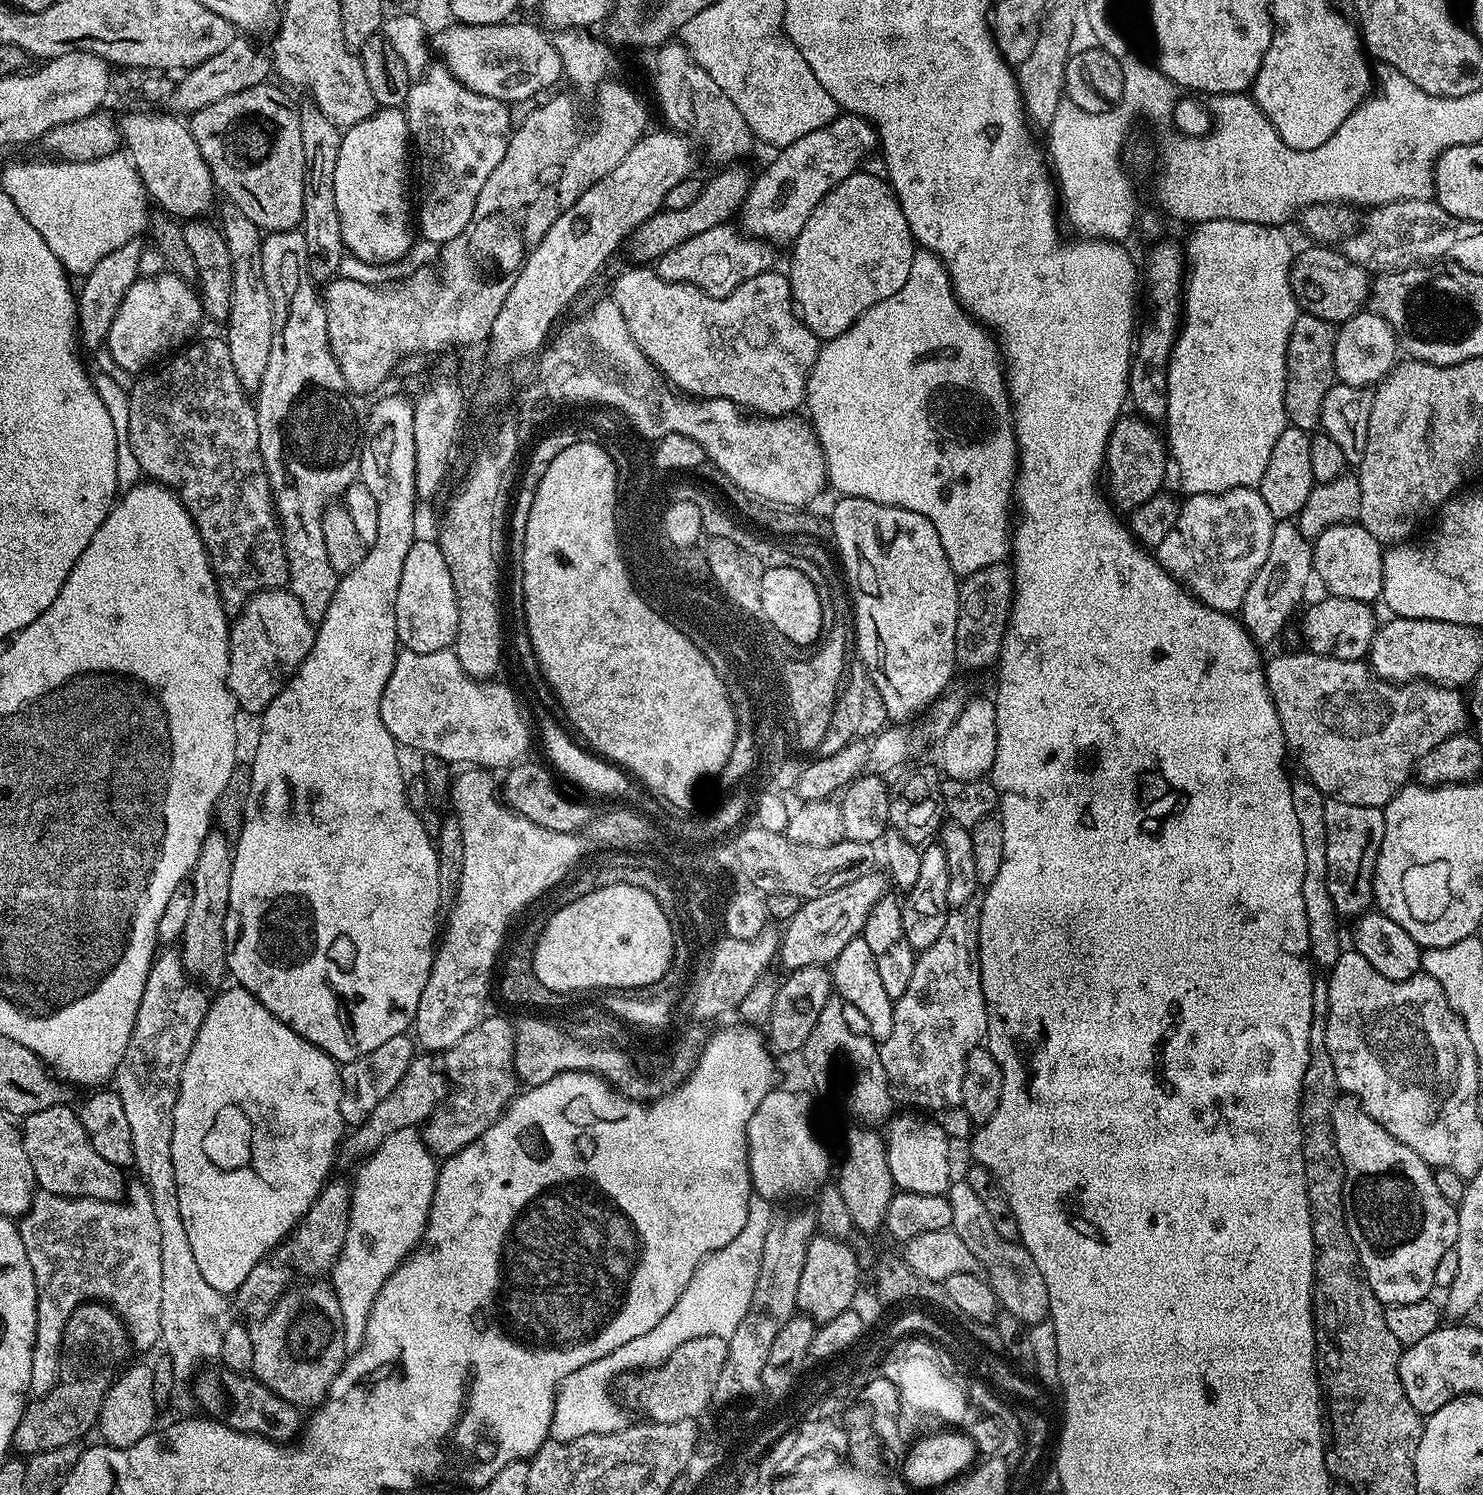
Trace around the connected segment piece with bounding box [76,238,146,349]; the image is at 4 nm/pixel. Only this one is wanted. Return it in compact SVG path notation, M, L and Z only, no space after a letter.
M137 238L126 242L126 246L118 246L118 250L110 250L88 276L83 277L78 288L78 305L76 308L76 322L78 325L78 340L85 349L96 348L107 341L110 326L114 326L114 318L118 314L118 306L122 306L122 298L126 298L126 290L134 286L136 280L141 279L139 258L143 256L146 244Z

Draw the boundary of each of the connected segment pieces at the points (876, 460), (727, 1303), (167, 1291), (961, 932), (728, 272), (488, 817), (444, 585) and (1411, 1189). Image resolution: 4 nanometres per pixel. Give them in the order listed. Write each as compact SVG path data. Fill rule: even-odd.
M918 250L914 254L914 262L910 266L910 278L906 278L906 286L902 286L902 290L898 290L898 294L890 294L890 298L882 298L882 302L878 302L874 306L870 306L870 310L866 310L853 322L849 328L842 334L838 334L833 340L825 340L819 345L816 353L816 361L808 375L806 382L807 415L810 417L810 423L816 437L820 439L820 445L824 451L826 458L826 466L828 467L828 484L837 488L840 496L857 496L858 498L866 498L870 502L878 502L886 506L894 506L895 508L905 508L906 510L914 510L918 514L922 514L926 518L930 518L930 522L934 522L934 530L938 530L938 538L942 538L942 550L946 550L946 558L950 562L950 566L956 572L957 577L963 578L974 574L978 570L982 570L991 564L1001 563L1009 555L1010 552L1010 524L1008 528L1008 511L1014 508L1014 485L1016 482L1016 469L1018 467L1018 449L1016 447L1016 429L1012 426L1012 418L1010 415L1010 401L1008 399L1008 382L1006 379L1005 369L1002 367L1002 353L998 347L997 341L986 331L983 324L972 319L965 312L959 300L956 298L956 292L952 288L952 279L948 276L948 271L944 269L943 260L938 259L933 252L925 252Z
M753 1195L748 1203L746 1226L742 1226L740 1233L729 1244L708 1253L707 1258L697 1266L686 1290L682 1290L682 1298L674 1302L670 1314L666 1314L662 1322L646 1330L646 1334L638 1334L638 1338L618 1346L618 1350L606 1354L606 1358L598 1358L598 1362L590 1362L582 1366L582 1370L574 1370L574 1374L560 1383L556 1389L554 1414L548 1431L551 1439L570 1442L590 1434L617 1432L625 1427L626 1419L625 1409L618 1403L614 1392L608 1389L615 1376L623 1372L636 1374L658 1367L666 1362L666 1358L670 1358L670 1354L674 1354L674 1350L678 1350L678 1346L682 1346L682 1342L690 1342L690 1338L727 1338L734 1334L734 1330L738 1330L738 1322L746 1318L746 1310L750 1310L750 1302L754 1298L754 1282L758 1282L758 1270L762 1262L762 1245L766 1242L766 1230L770 1230L774 1219L772 1206L771 1199Z
M164 951L152 961L152 969L142 990L142 1002L138 1006L138 1018L134 1022L132 1037L126 1046L126 1054L122 1054L122 1062L114 1077L114 1090L118 1098L122 1098L126 1119L130 1121L130 1142L134 1142L134 1172L140 1175L137 1176L139 1183L146 1186L154 1202L158 1234L162 1234L162 1344L168 1347L167 1355L177 1377L184 1378L188 1375L191 1377L197 1371L196 1364L203 1360L215 1361L219 1357L222 1338L226 1338L226 1330L234 1323L234 1316L230 1311L229 1297L214 1290L214 1286L210 1286L210 1282L202 1278L202 1270L198 1270L198 1262L194 1262L194 1250L190 1250L190 1238L186 1238L186 1226L182 1226L182 1210L178 1210L178 1186L174 1178L172 1157L174 1106L178 1102L180 1075L186 1062L186 1054L190 1054L190 1046L194 1046L194 1038L208 1013L209 1003L204 998L205 989L184 968L179 951Z
M975 907L954 908L949 911L946 918L946 926L942 926L942 934L938 934L938 939L934 941L934 946L923 949L916 957L914 975L906 986L906 994L902 998L894 1001L893 1006L893 1026L888 1038L878 1044L880 1050L880 1061L882 1070L886 1070L888 1087L892 1089L892 1099L897 1105L909 1104L912 1110L922 1110L918 1108L959 1108L962 1102L962 1074L966 1070L966 1058L970 1050L981 1047L982 1041L988 1034L988 1003L982 990L982 974L980 973L980 913Z
M731 223L719 224L694 234L694 238L686 238L682 246L674 246L674 250L655 261L654 271L666 282L689 284L702 289L707 296L725 296L742 286L742 282L773 271L776 256L772 252L773 245L763 239L753 238Z
M468 766L457 771L451 781L450 808L462 830L462 882L458 886L458 898L447 913L448 929L445 932L443 929L442 939L435 949L426 990L422 990L414 1021L414 1036L419 1047L432 1054L447 1052L450 1046L470 1034L470 1030L474 1030L474 1026L484 1020L489 1011L488 983L491 980L493 983L492 967L495 964L497 967L502 952L500 943L508 932L508 923L516 915L519 917L544 892L559 885L567 877L564 875L575 864L581 863L586 847L579 835L546 830L546 826L538 826L538 822L530 822L525 816L518 815L504 803L498 791L497 777L495 780L492 776L495 775L491 771L479 766Z
M417 538L410 546L410 554L406 554L406 562L402 562L402 582L398 582L396 595L396 639L407 651L434 654L451 649L457 634L458 598L454 594L454 582L446 567L446 558L442 558L442 550L435 539Z
M1337 1095L1334 1102L1334 1138L1338 1154L1344 1167L1344 1213L1354 1238L1354 1246L1364 1267L1364 1277L1370 1282L1370 1290L1380 1303L1405 1304L1429 1299L1436 1271L1444 1260L1444 1255L1456 1247L1458 1238L1457 1205L1451 1204L1438 1190L1433 1169L1410 1146L1398 1142L1362 1106L1357 1096Z

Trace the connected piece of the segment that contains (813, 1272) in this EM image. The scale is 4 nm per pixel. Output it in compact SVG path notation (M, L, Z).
M817 1234L812 1237L806 1250L806 1266L802 1266L802 1282L798 1282L796 1307L805 1316L811 1316L816 1322L834 1318L853 1307L852 1299L856 1296L856 1279L860 1276L860 1264L856 1261L856 1252L851 1243L836 1239L835 1236Z

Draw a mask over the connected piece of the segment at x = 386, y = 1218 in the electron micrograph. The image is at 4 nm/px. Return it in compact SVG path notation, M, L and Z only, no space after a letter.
M407 1128L406 1130L398 1130L394 1134L390 1134L390 1138L386 1138L386 1142L382 1142L382 1146L378 1146L378 1150L373 1152L359 1165L360 1173L357 1174L356 1180L352 1184L352 1205L348 1211L348 1229L346 1230L346 1242L342 1246L342 1254L336 1259L336 1266L330 1273L330 1283L336 1290L338 1298L338 1306L342 1306L342 1326L344 1327L344 1343L349 1349L355 1350L359 1348L360 1343L364 1341L366 1334L366 1322L370 1318L370 1312L376 1301L376 1295L382 1290L384 1283L392 1277L394 1270L398 1270L398 1266L404 1263L413 1252L416 1251L418 1245L423 1241L424 1229L428 1226L428 1215L432 1209L432 1199L434 1198L434 1190L436 1189L436 1173L438 1171L437 1157L424 1144L423 1135L416 1128Z

